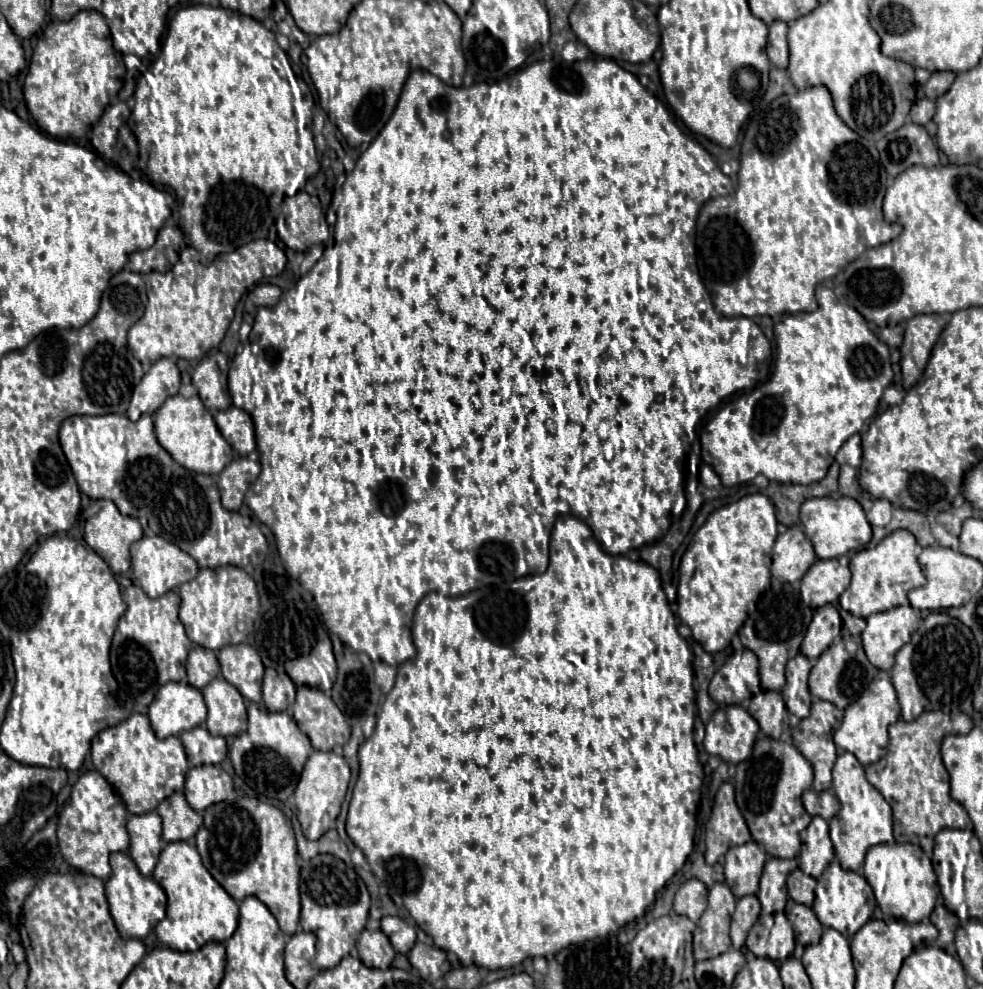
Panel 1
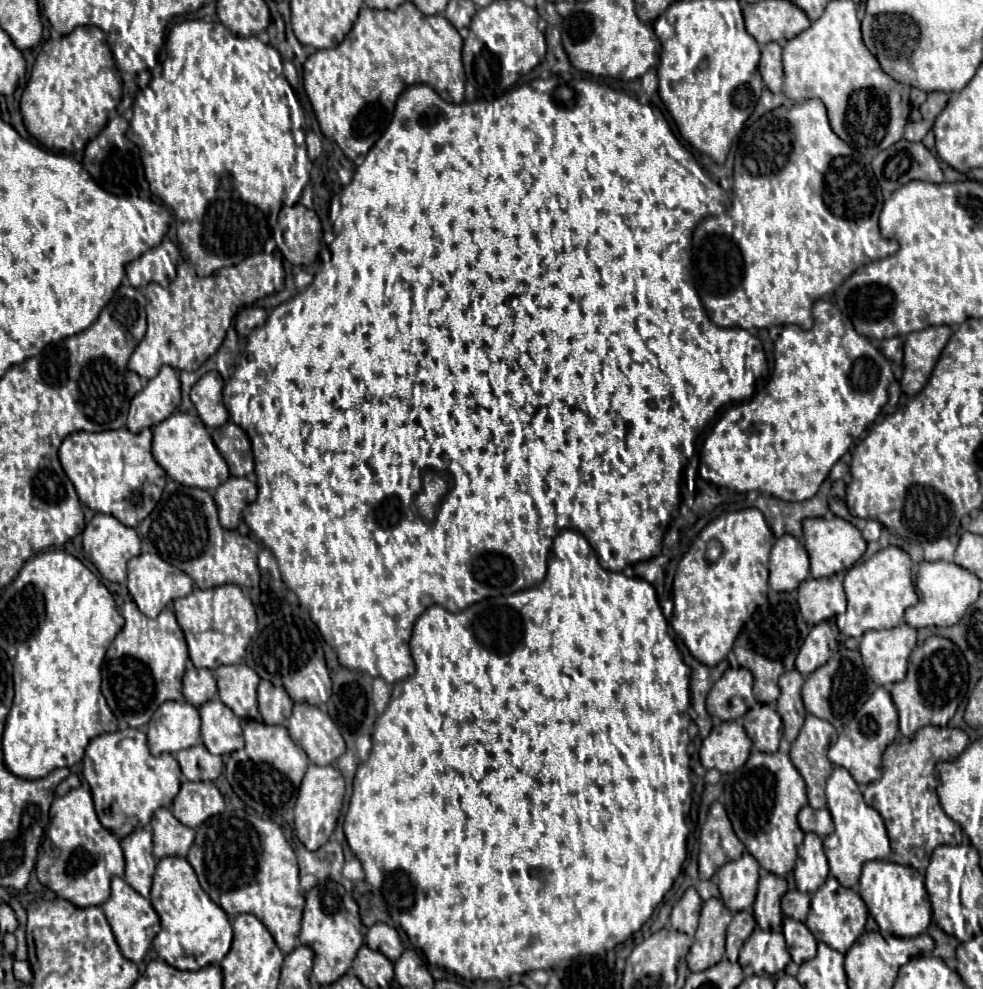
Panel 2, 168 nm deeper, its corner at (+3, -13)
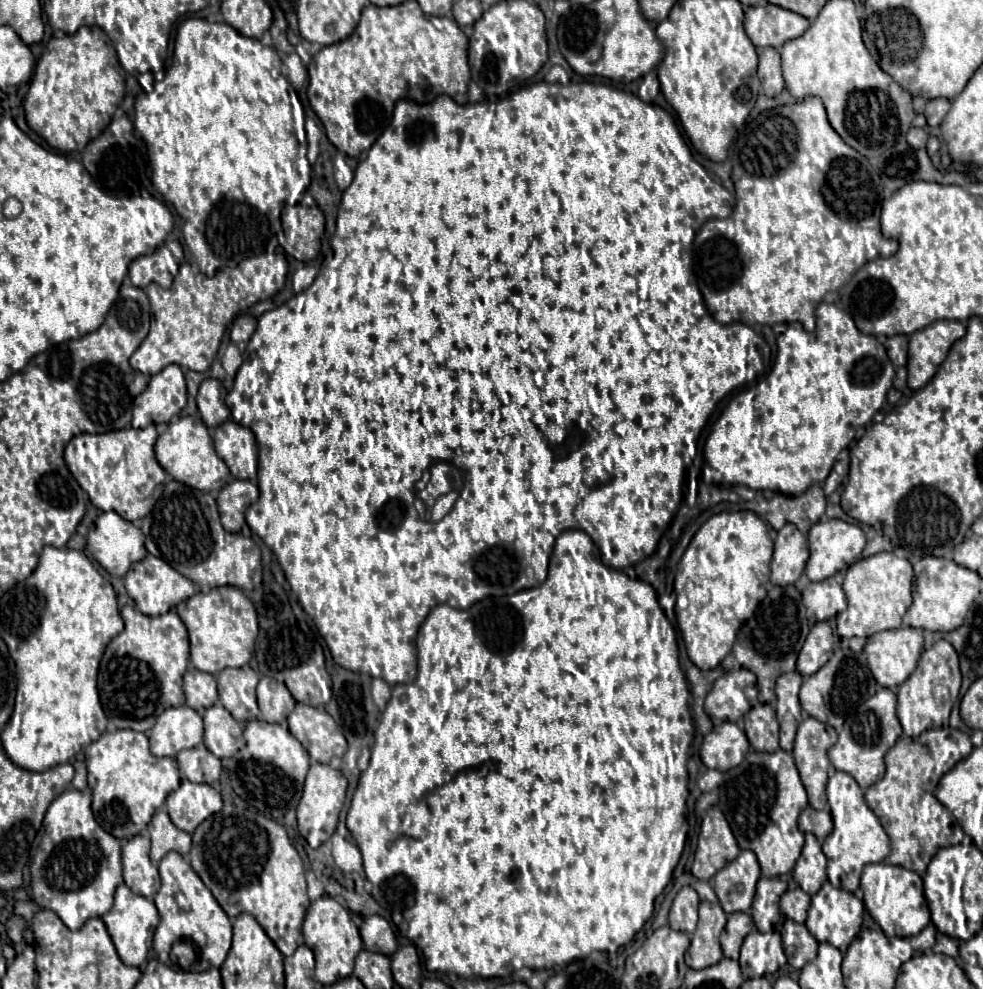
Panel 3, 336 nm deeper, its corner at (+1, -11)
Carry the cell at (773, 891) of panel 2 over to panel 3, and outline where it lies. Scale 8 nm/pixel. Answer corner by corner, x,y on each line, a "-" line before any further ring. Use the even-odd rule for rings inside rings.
761,877
757,881
755,899
751,907
753,921
761,933
773,931
777,921
781,919
779,913
779,897
787,891
787,883
783,879
769,879

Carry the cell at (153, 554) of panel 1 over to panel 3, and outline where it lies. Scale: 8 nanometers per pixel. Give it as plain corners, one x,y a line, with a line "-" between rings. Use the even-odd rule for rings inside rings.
147,555
143,561
131,565
129,573
125,575
125,589
127,589
127,595
135,601
137,609
149,617
163,615
171,611
171,607
175,607
179,601
185,601
191,595
195,595
195,585
191,579
183,577
171,565
167,565
165,561
153,555

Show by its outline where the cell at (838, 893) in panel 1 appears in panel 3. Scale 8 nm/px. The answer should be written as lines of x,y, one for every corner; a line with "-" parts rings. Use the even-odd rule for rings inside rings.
825,881
819,893
811,897
811,907
807,911
805,925
819,943
831,943
841,953
845,953
849,943
857,937
861,929
861,915
863,915
863,903
853,893
843,893
843,889
835,889
829,881

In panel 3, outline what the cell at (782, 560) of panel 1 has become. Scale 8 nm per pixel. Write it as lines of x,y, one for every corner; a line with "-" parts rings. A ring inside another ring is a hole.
785,523
777,531
775,539
775,553
771,560
771,583
779,587
793,585
803,573
807,559
807,539
793,523

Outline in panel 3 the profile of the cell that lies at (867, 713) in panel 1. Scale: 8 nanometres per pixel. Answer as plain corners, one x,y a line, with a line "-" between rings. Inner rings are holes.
879,689
875,693
875,697
867,699
863,705
859,705
855,717
843,727
843,731
839,733
837,743
831,747
829,753
829,761
833,763
833,767
837,771
845,771
849,773
861,789
871,787
875,781
879,781
885,773
885,763
883,757
887,753
887,749
891,749
895,745
895,741
899,739
899,735
903,733
901,723
895,715
895,705
897,705
897,697
891,689

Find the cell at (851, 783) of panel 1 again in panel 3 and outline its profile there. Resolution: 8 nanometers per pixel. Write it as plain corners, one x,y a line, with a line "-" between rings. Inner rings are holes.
835,771
828,778
826,795
835,825
823,843
823,853
827,857
827,877
831,885
853,893
859,887
863,867
867,863
881,863
889,855
889,837
875,813
871,813
871,809
867,807
863,791
851,775

